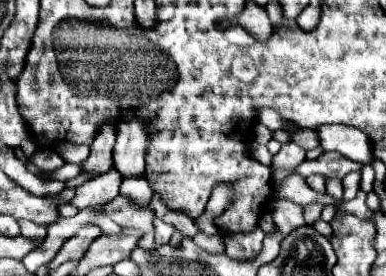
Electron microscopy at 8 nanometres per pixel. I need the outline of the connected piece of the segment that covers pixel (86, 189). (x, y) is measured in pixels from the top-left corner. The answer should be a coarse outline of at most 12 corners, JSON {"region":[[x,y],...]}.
{"region":[[115,168],[77,187],[69,204],[81,209],[119,194]]}

